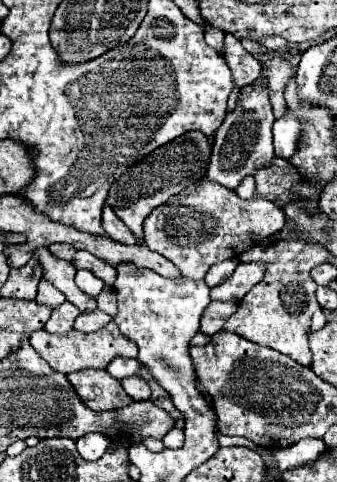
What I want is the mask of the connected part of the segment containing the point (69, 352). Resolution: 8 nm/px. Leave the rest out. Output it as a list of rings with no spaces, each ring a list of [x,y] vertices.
[[[113,321],[89,335],[75,329],[67,331],[64,335],[49,333],[44,329],[37,330],[31,335],[31,345],[49,363],[49,367],[59,373],[71,373],[81,369],[107,369],[107,365],[115,357],[125,357],[125,359],[137,357],[137,345],[131,339],[125,339],[125,335],[121,335],[119,327]]]

